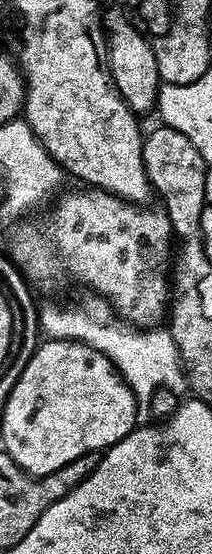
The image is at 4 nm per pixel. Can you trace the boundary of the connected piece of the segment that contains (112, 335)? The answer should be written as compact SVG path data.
M89 297L82 307L64 307L49 303L39 311L41 330L50 339L74 339L99 349L113 362L113 368L125 378L125 383L139 401L145 401L160 387L169 391L186 390L185 369L179 357L173 335L168 329L142 329L118 317L112 306L100 297Z

